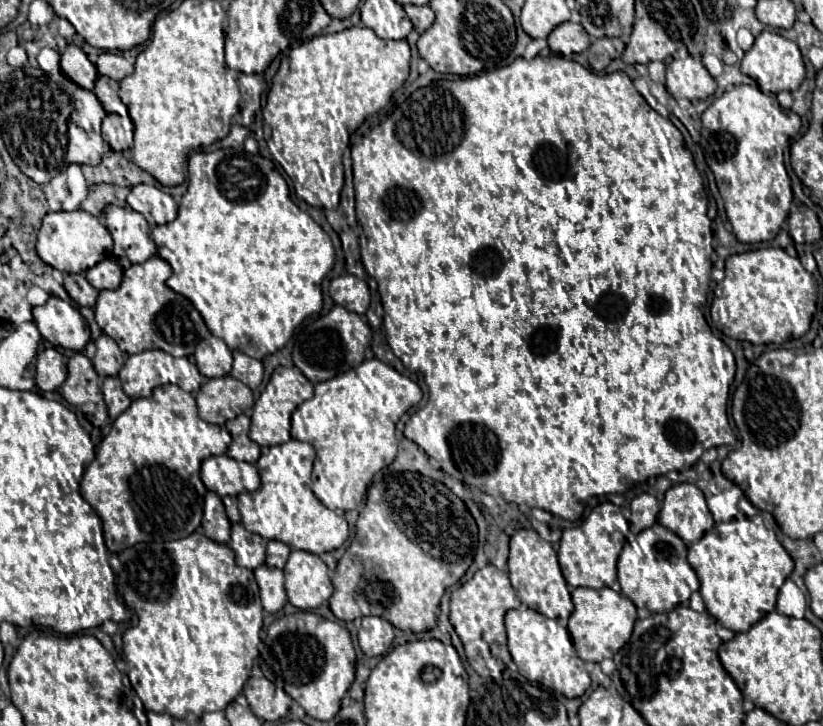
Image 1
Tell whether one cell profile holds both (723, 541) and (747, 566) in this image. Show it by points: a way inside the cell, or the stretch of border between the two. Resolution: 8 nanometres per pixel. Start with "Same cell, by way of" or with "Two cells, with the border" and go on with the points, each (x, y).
Same cell, by way of (737, 551)

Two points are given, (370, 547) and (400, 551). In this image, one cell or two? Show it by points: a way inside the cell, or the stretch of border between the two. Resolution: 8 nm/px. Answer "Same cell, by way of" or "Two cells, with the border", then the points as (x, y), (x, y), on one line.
Same cell, by way of (385, 551)

